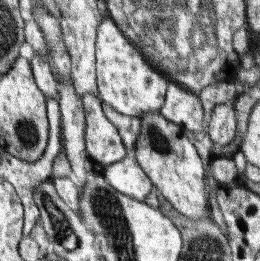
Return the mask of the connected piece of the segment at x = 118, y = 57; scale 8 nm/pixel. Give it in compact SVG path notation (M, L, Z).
M110 16L99 26L97 32L97 77L98 96L102 102L121 114L133 117L153 110L158 111L163 104L165 88L169 82L163 74L155 70L155 66L124 35Z

